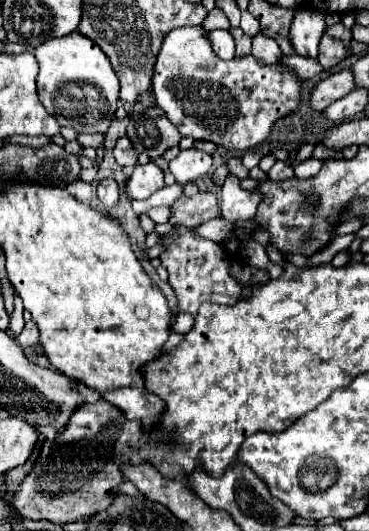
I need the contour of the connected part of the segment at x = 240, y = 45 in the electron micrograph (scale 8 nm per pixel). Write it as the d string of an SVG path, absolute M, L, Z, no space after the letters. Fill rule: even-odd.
M231 27L229 33L231 33L233 39L235 39L235 55L237 55L237 57L245 57L245 55L249 55L249 53L251 53L251 37L245 35L239 27L237 27L237 29Z

